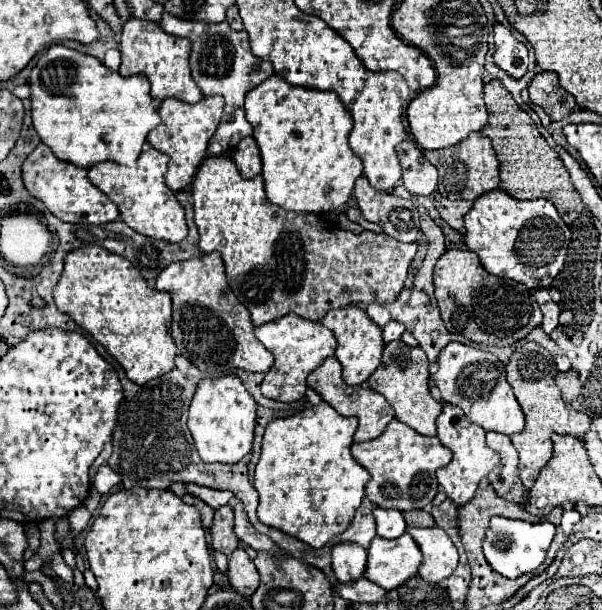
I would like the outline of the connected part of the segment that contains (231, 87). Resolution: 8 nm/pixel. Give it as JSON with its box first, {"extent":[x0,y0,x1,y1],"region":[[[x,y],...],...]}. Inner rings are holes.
{"extent":[191,23,275,151],"region":[[[205,23],[205,53],[191,53],[191,73],[203,95],[223,95],[225,115],[221,117],[221,123],[211,141],[219,143],[225,151],[233,151],[243,137],[253,135],[253,127],[245,119],[243,99],[249,89],[275,73],[271,63],[265,63],[251,53],[247,31],[233,31],[227,23]]]}

